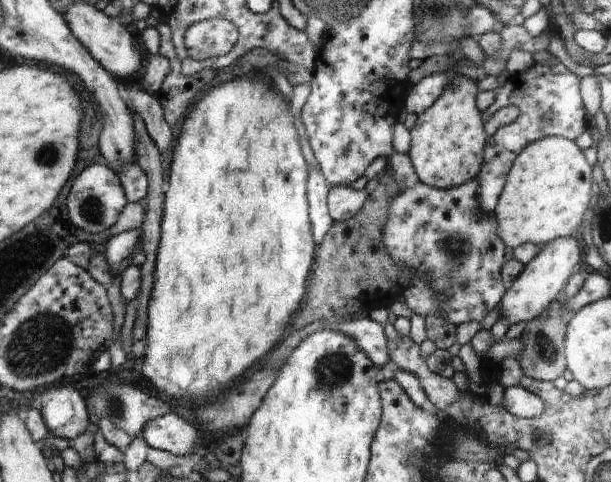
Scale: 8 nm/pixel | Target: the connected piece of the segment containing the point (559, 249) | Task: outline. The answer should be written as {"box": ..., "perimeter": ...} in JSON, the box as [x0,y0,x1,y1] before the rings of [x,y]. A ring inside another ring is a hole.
{"box":[498,237,581,326],"perimeter":[[[561,237],[544,244],[541,251],[513,281],[513,285],[507,288],[504,299],[498,305],[500,318],[505,319],[509,326],[513,323],[528,323],[537,319],[553,303],[553,299],[563,289],[563,285],[573,273],[573,267],[579,265],[579,261],[581,261],[581,249],[577,239],[573,241],[573,237]]]}

